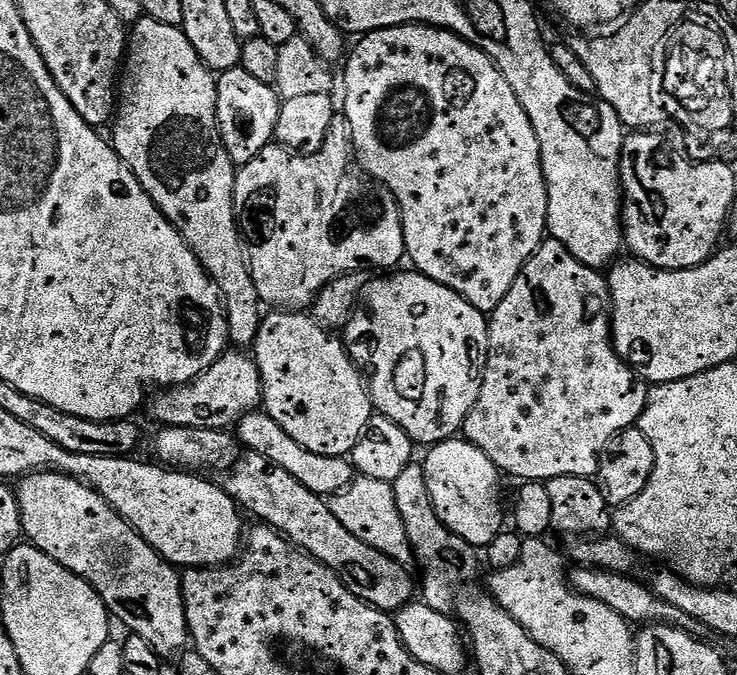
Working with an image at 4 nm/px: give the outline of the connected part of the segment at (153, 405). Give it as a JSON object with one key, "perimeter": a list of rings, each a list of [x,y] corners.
{"perimeter":[[[228,350],[198,377],[188,384],[156,390],[146,400],[146,412],[157,420],[157,425],[169,428],[231,429],[242,417],[261,407],[264,387],[255,359],[244,350]]]}

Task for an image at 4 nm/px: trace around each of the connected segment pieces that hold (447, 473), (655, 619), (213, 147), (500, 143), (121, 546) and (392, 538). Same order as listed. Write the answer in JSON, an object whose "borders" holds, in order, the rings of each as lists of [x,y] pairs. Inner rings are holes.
{"borders":[[[[463,438],[444,440],[427,452],[422,463],[431,504],[439,520],[472,547],[486,548],[503,531],[502,522],[506,520],[500,498],[500,470],[482,450]]],[[[583,566],[573,567],[567,573],[568,582],[573,592],[586,598],[594,598],[598,602],[610,606],[610,610],[614,610],[614,614],[627,620],[629,625],[668,624],[671,628],[690,633],[691,636],[704,638],[709,635],[708,628],[702,622],[698,622],[698,618],[690,618],[690,614],[686,614],[686,610],[678,610],[678,606],[670,606],[670,602],[658,598],[658,594],[653,592],[645,581],[643,584],[642,581],[635,580],[634,577],[635,575],[623,572],[607,572],[601,568],[585,568]]],[[[149,16],[137,20],[131,25],[126,40],[116,115],[110,124],[110,143],[121,162],[138,178],[142,190],[146,190],[158,210],[180,231],[198,262],[207,270],[208,277],[220,287],[224,315],[228,317],[229,341],[236,346],[252,346],[260,329],[262,305],[258,290],[254,290],[246,248],[236,223],[234,182],[238,168],[230,154],[226,154],[226,146],[220,137],[216,121],[216,81],[212,69],[205,66],[194,46],[190,46],[190,38],[186,38],[183,28],[165,26]]],[[[399,24],[393,28],[383,28],[361,35],[357,40],[360,41],[357,42],[356,49],[353,52],[351,49],[343,65],[344,80],[342,76],[342,115],[347,118],[350,126],[355,163],[361,164],[377,180],[373,180],[377,185],[390,189],[394,194],[402,214],[404,251],[407,259],[412,259],[411,267],[426,278],[454,290],[479,312],[490,314],[500,305],[502,298],[510,294],[514,278],[518,278],[522,266],[526,266],[526,262],[534,254],[534,250],[538,250],[548,232],[548,187],[544,181],[542,158],[534,126],[522,102],[518,102],[518,94],[510,90],[510,82],[502,78],[496,63],[482,49],[475,48],[469,40],[464,40],[445,28],[434,28],[427,24]]],[[[41,470],[19,477],[15,485],[21,512],[23,539],[66,570],[88,583],[102,598],[113,617],[128,627],[127,631],[138,638],[146,638],[150,646],[162,658],[175,657],[185,651],[189,643],[188,623],[184,591],[180,585],[181,573],[167,560],[163,560],[153,548],[122,519],[104,499],[87,484],[67,476],[65,472]]],[[[357,475],[341,492],[327,497],[327,501],[330,514],[334,514],[334,518],[338,518],[338,522],[342,522],[342,526],[346,526],[354,538],[362,538],[366,546],[374,546],[374,550],[386,554],[392,560],[408,562],[413,559],[406,528],[398,514],[396,490],[389,481]]]]}

